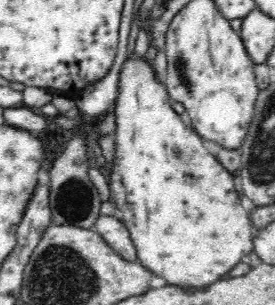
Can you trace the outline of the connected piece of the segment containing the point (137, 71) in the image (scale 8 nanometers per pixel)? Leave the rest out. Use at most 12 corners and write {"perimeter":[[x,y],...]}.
{"perimeter":[[124,59],[110,201],[138,261],[208,287],[252,253],[234,173]]}

